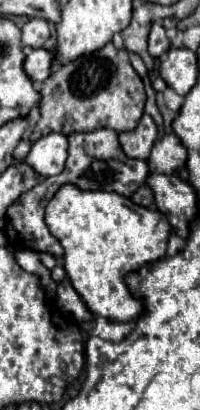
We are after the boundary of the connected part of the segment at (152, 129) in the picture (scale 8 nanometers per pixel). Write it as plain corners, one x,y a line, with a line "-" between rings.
142,115
136,129
120,133
120,145
122,145
122,151
128,157
132,157
132,159
148,159
156,137
158,137
156,123
152,121
150,115

